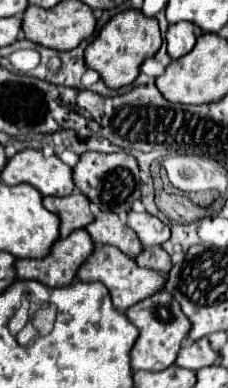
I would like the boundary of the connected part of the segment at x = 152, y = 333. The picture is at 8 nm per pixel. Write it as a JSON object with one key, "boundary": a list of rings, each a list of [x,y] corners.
{"boundary":[[[160,291],[140,303],[136,303],[134,307],[130,307],[126,311],[126,317],[138,327],[140,337],[136,339],[134,347],[132,347],[132,369],[144,369],[144,371],[164,371],[170,365],[174,365],[178,351],[182,347],[182,341],[186,339],[192,323],[190,319],[182,313],[180,303],[176,303],[176,299],[172,299],[172,295],[168,295],[168,291]]]}

